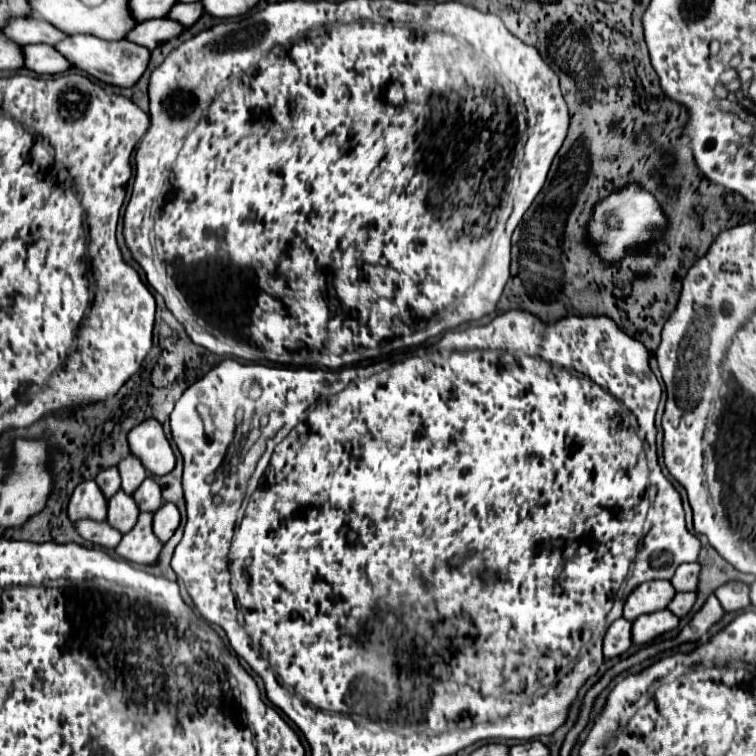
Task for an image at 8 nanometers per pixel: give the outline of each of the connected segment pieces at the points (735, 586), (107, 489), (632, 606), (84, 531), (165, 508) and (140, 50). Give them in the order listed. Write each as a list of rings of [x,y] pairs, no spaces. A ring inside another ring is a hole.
[[[728,582],[726,586],[720,586],[720,590],[716,590],[716,598],[726,612],[744,610],[750,606],[750,586],[742,582]]]
[[[108,468],[108,470],[102,470],[98,476],[96,476],[96,484],[98,488],[102,490],[102,494],[106,498],[112,498],[118,490],[120,490],[120,474],[116,468]]]
[[[654,580],[644,582],[642,586],[634,588],[624,604],[624,618],[634,622],[642,614],[652,614],[658,610],[668,608],[676,590],[668,580]]]
[[[80,520],[76,522],[76,530],[84,540],[98,544],[102,548],[110,548],[110,550],[114,550],[122,538],[122,534],[118,534],[118,530],[114,530],[108,522]]]
[[[166,502],[166,504],[162,504],[160,510],[154,512],[154,534],[162,542],[168,542],[172,538],[178,524],[180,524],[180,512],[174,504]]]
[[[86,34],[64,38],[62,42],[58,42],[56,50],[62,52],[72,62],[72,66],[88,72],[90,76],[94,76],[96,80],[104,84],[112,84],[120,88],[132,88],[140,80],[140,76],[146,72],[148,62],[150,62],[150,50],[146,50],[144,46],[138,46],[130,40],[106,42],[94,36],[86,36]]]

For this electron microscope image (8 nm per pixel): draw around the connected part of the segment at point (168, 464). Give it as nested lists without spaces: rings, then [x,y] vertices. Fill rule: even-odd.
[[[150,418],[138,424],[136,428],[132,428],[128,432],[128,444],[132,454],[140,458],[142,466],[148,472],[156,476],[164,476],[174,470],[176,458],[158,420]]]

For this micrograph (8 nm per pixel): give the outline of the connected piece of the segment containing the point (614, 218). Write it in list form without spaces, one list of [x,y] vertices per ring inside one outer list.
[[[628,186],[620,192],[614,192],[610,198],[602,200],[592,216],[590,234],[592,240],[598,242],[598,254],[604,262],[620,262],[626,256],[628,248],[638,248],[650,240],[658,240],[662,236],[662,228],[666,226],[666,216],[652,194],[644,192],[640,186]]]

